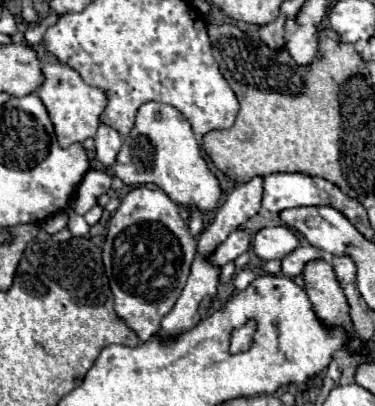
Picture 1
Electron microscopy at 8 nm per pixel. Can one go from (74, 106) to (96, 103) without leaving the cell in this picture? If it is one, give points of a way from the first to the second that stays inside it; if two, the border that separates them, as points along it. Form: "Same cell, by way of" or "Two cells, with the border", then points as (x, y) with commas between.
Same cell, by way of (86, 106)

